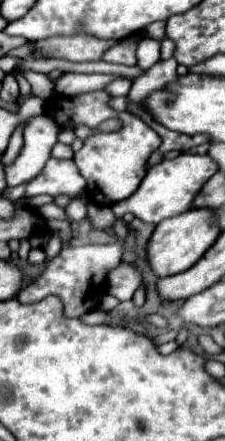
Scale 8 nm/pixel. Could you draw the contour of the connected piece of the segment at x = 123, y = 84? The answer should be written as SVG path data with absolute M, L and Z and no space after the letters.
M119 77L105 87L105 91L111 95L127 95L129 89L131 89L131 79L125 79L125 77Z

